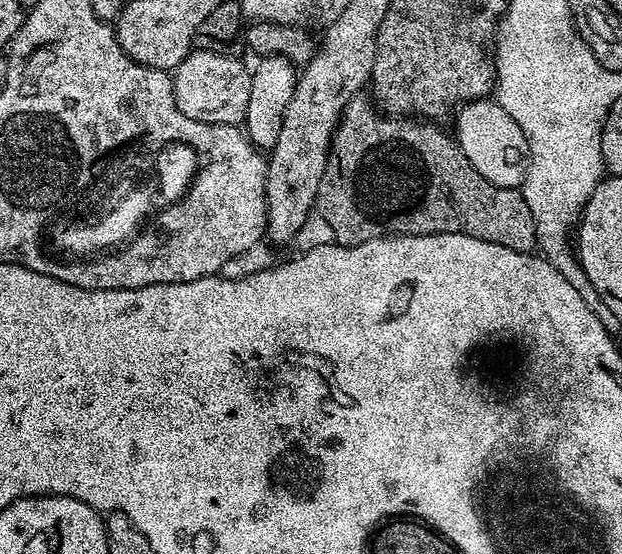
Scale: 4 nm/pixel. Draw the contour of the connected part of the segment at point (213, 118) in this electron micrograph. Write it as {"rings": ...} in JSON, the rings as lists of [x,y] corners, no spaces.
{"rings":[[[194,49],[180,66],[174,68],[174,96],[184,117],[220,125],[238,125],[245,120],[252,71],[232,56],[221,51]]]}

